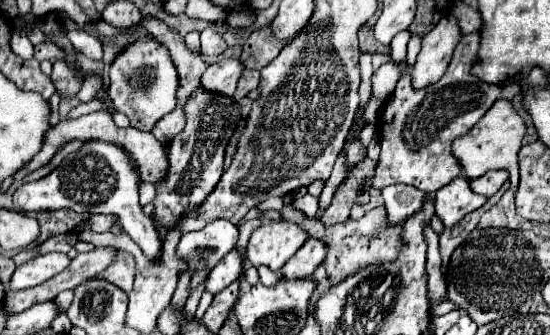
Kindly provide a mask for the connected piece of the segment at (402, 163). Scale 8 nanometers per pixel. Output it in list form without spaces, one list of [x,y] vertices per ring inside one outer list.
[[[473,31],[459,41],[443,79],[437,83],[425,89],[413,89],[413,67],[407,67],[407,73],[401,75],[391,99],[385,103],[381,117],[377,119],[381,131],[381,157],[371,181],[375,189],[405,183],[425,193],[435,193],[453,177],[461,175],[461,165],[457,165],[451,145],[487,113],[503,89],[503,85],[481,83],[481,79],[471,75],[473,61],[477,61],[477,47],[481,43],[479,35],[481,31]]]

